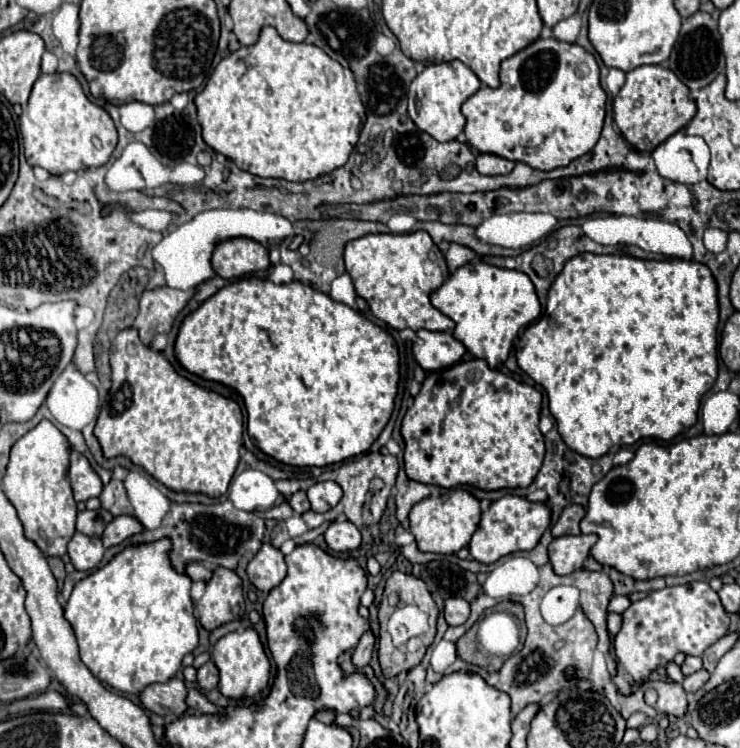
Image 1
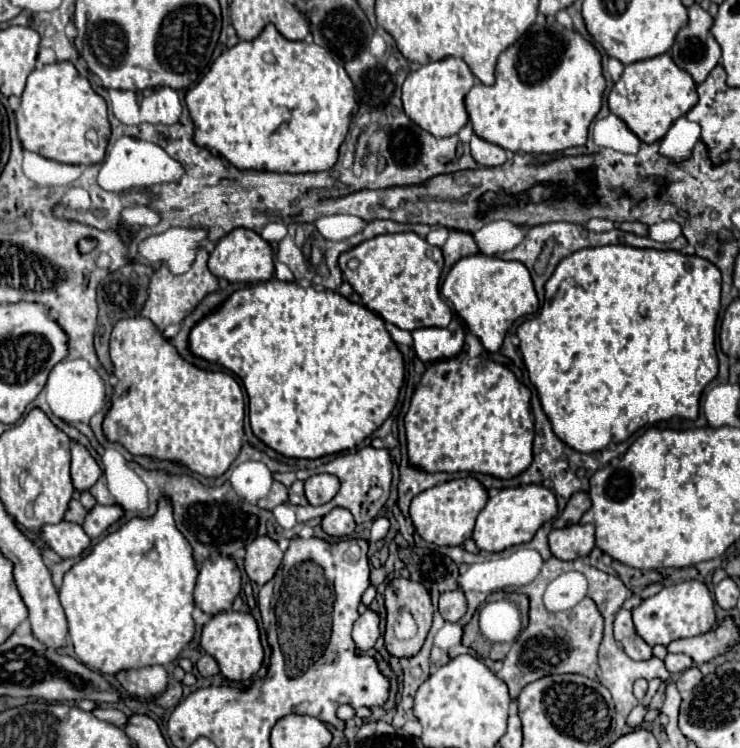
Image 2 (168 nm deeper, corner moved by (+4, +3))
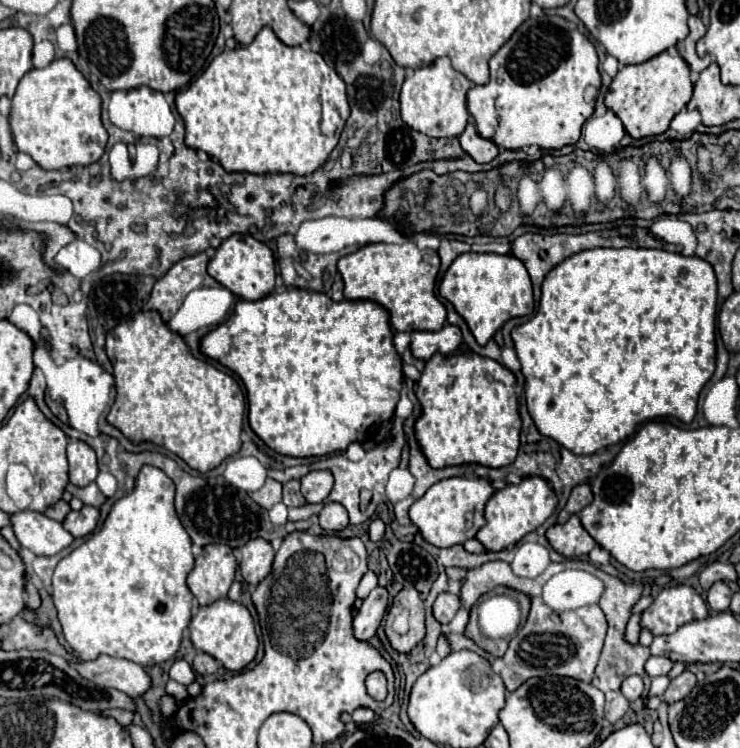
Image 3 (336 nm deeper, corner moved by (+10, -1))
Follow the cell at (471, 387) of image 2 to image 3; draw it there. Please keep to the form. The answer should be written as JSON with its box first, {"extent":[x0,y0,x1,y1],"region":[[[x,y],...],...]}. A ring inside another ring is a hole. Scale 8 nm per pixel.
{"extent":[417,354,521,468],"region":[[[433,354],[425,364],[421,378],[417,382],[417,398],[421,402],[423,414],[417,420],[417,440],[421,440],[421,450],[433,468],[445,468],[455,464],[477,462],[489,468],[501,468],[515,460],[519,450],[521,418],[517,412],[515,396],[515,376],[503,364],[479,356],[479,354]]]}

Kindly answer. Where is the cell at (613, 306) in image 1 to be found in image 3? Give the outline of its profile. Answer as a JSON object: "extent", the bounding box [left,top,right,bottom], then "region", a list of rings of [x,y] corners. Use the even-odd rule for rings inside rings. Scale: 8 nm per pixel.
{"extent":[511,247,717,454],"region":[[[624,247],[615,250],[615,248],[593,248],[593,250],[585,250],[585,252],[579,252],[577,256],[571,256],[567,260],[563,260],[561,264],[557,264],[557,268],[553,268],[549,272],[549,276],[545,276],[545,282],[541,286],[541,302],[539,302],[539,310],[537,314],[527,320],[525,324],[513,328],[511,332],[511,338],[515,342],[515,352],[517,352],[517,358],[521,362],[521,372],[525,376],[525,398],[527,398],[527,410],[533,418],[533,422],[537,424],[537,428],[541,428],[541,434],[543,436],[553,436],[553,440],[557,440],[561,446],[569,448],[571,452],[577,452],[577,454],[593,454],[597,452],[599,448],[605,448],[605,446],[611,446],[611,444],[617,444],[617,442],[623,442],[627,440],[641,424],[649,422],[649,420],[655,420],[655,418],[663,418],[663,416],[675,416],[683,422],[691,422],[695,418],[695,412],[697,412],[697,400],[699,400],[699,392],[701,388],[707,384],[707,380],[713,376],[715,372],[715,333],[717,328],[717,279],[713,266],[699,258],[699,256],[683,256],[683,254],[673,254],[673,252],[665,252],[665,250],[651,250],[651,248],[635,248],[635,247]]]}

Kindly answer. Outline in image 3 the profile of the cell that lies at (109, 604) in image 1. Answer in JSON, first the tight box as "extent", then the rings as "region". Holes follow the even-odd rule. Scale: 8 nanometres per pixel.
{"extent":[53,464,193,666],"region":[[[145,464],[137,478],[135,478],[135,488],[121,496],[109,510],[103,526],[91,534],[91,538],[87,538],[79,548],[75,548],[69,556],[65,556],[63,560],[59,560],[55,574],[53,574],[53,602],[55,608],[59,612],[59,622],[63,626],[63,634],[65,640],[69,644],[69,648],[79,656],[79,660],[95,660],[99,654],[109,654],[113,658],[125,658],[131,662],[137,662],[141,666],[151,666],[151,664],[163,664],[167,660],[171,660],[175,656],[175,652],[179,650],[181,644],[181,634],[187,628],[189,620],[191,620],[191,604],[193,604],[193,594],[187,586],[187,574],[193,570],[193,552],[191,552],[191,538],[185,532],[181,520],[177,518],[177,512],[173,508],[173,498],[175,498],[175,484],[173,480],[157,466],[149,466]]]}

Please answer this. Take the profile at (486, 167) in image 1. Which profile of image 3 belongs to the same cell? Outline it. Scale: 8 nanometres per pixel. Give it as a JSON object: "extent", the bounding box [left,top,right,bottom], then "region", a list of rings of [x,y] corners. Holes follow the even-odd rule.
{"extent":[459,122,497,164],"region":[[[473,122],[467,124],[467,128],[459,136],[459,140],[461,140],[461,148],[473,160],[477,160],[479,164],[487,164],[487,162],[491,162],[497,156],[497,144],[491,142],[491,140],[487,140],[487,138],[483,138],[483,136],[479,136],[479,132],[477,132],[477,128],[475,128]]]}

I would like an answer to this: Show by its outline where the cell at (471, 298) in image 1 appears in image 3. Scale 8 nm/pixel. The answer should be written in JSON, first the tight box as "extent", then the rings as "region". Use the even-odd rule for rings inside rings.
{"extent":[439,252,535,346],"region":[[[467,252],[455,258],[455,262],[445,272],[439,294],[447,298],[459,316],[465,318],[469,330],[483,346],[489,338],[509,320],[519,316],[529,316],[535,308],[531,278],[525,264],[515,256],[489,254],[489,252]]]}

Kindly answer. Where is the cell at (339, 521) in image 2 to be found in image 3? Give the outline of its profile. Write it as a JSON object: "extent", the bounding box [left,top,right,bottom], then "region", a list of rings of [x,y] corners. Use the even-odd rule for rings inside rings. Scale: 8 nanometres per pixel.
{"extent":[319,502,349,532],"region":[[[327,502],[323,510],[319,512],[319,522],[323,530],[339,532],[349,524],[349,516],[347,516],[347,510],[339,502]]]}

